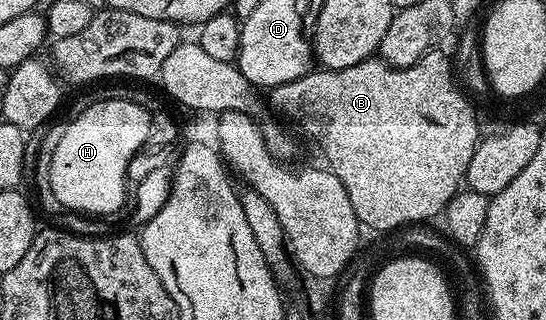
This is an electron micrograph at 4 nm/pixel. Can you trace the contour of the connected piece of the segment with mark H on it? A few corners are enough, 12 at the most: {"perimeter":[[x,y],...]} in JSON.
{"perimeter":[[86,106],[52,152],[59,207],[114,214],[151,111]]}

